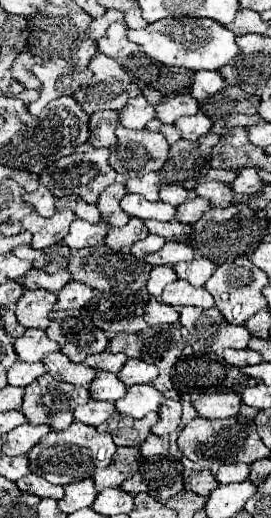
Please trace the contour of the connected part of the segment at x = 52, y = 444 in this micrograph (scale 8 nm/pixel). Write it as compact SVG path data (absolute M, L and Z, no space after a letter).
M71 423L63 431L49 431L31 451L27 451L29 469L35 475L45 477L53 485L69 485L91 477L97 467L107 467L115 453L115 443L109 433L99 433L95 427L83 423Z

